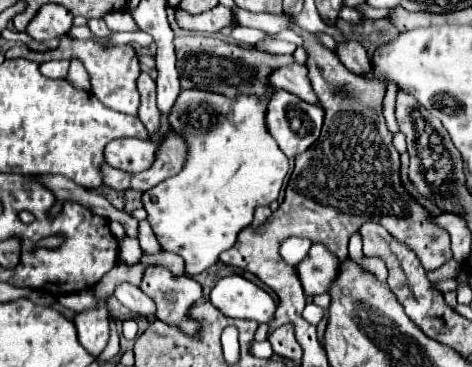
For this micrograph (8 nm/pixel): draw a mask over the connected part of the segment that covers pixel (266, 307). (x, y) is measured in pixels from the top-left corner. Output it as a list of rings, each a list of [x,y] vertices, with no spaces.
[[[242,275],[220,279],[210,293],[210,301],[226,317],[252,319],[258,323],[268,323],[276,311],[274,299]]]

